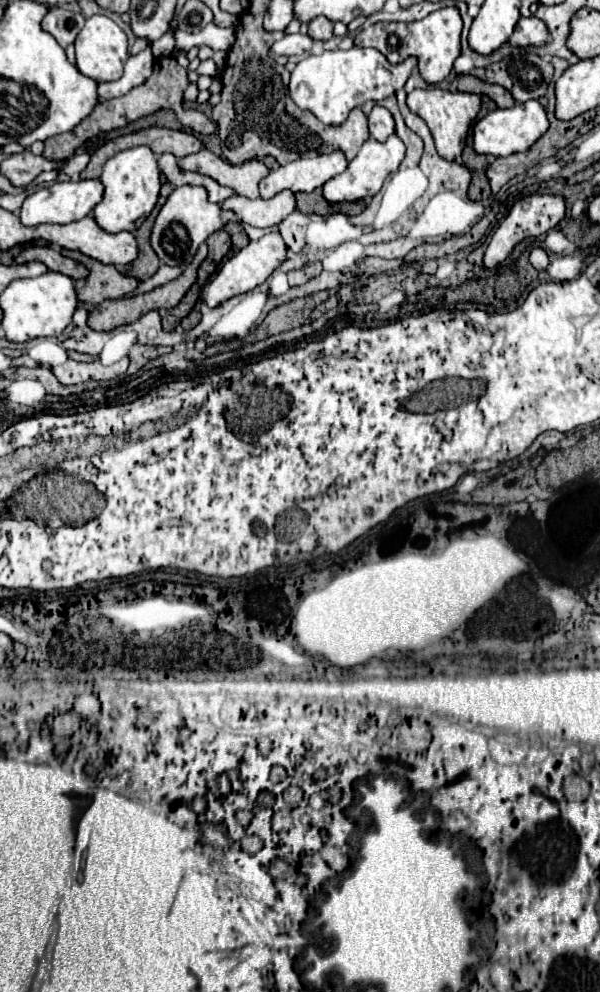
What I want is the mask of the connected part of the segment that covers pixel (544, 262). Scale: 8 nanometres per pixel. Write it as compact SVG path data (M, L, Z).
M535 248L535 250L531 252L529 260L531 260L531 264L533 264L537 270L545 270L545 268L549 266L549 258L547 258L547 254L545 254L543 248Z

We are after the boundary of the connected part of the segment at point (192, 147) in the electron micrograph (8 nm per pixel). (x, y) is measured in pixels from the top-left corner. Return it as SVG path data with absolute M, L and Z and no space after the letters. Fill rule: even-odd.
M147 128L143 132L133 132L133 134L109 140L99 150L95 150L87 168L81 172L81 178L99 178L105 160L109 160L111 156L115 156L121 150L143 146L143 144L149 146L155 156L171 152L175 158L189 156L189 154L199 152L203 148L199 138L195 138L193 134L167 130L167 128Z

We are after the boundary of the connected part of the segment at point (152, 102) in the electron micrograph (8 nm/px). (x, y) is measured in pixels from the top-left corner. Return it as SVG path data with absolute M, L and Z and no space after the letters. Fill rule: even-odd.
M171 56L159 58L155 62L151 78L147 78L141 86L133 88L129 94L125 94L121 98L111 98L111 100L99 102L95 106L95 110L91 112L91 116L87 116L75 130L59 134L59 136L53 136L53 138L47 138L45 140L45 152L43 152L43 156L45 158L53 158L53 160L69 158L69 156L73 156L73 152L75 152L77 146L81 146L85 140L89 140L89 138L93 138L93 136L97 136L101 132L109 132L113 128L123 128L129 122L133 122L137 118L143 118L143 116L149 116L149 114L153 114L157 110L181 112L183 110L183 106L181 106L181 102L183 102L183 90L187 86L189 86L187 70L183 66L179 66L175 62L175 58L171 58Z

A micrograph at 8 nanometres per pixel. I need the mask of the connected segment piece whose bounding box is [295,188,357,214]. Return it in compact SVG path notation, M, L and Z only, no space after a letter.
M313 190L309 194L299 192L295 194L297 208L303 214L333 214L333 212L345 212L345 214L357 214L357 202L355 204L331 204L321 196L321 190Z

